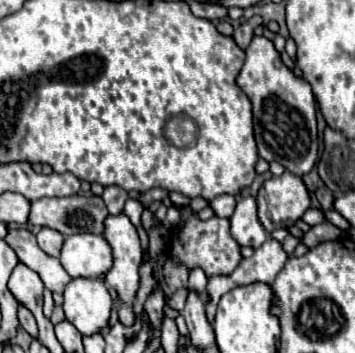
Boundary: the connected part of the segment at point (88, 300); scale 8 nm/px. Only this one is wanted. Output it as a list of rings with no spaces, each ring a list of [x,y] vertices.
[[[75,278],[67,284],[63,294],[65,320],[71,322],[83,336],[93,336],[109,326],[111,296],[105,278]]]

